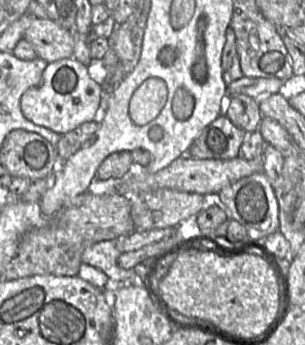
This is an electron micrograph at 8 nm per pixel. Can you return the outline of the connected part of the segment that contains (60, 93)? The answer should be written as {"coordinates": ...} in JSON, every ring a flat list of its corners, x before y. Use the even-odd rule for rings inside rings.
{"coordinates":[[75,58,61,59,47,64,41,83,21,96,20,108,24,117,34,124,62,135,84,122,100,124,104,116,102,86,91,78,88,67]]}

